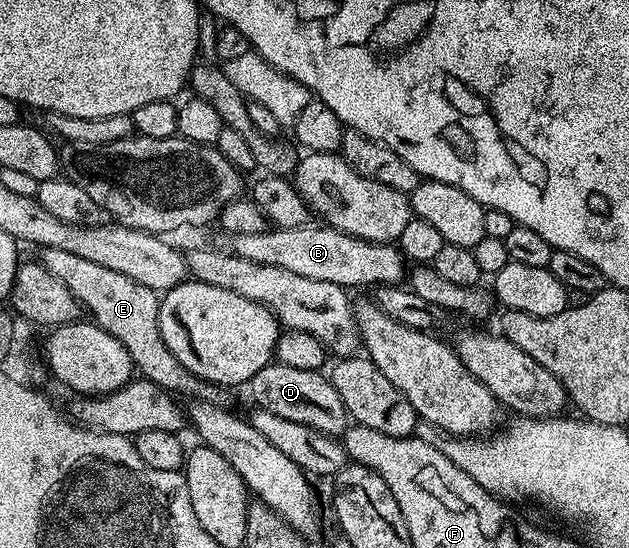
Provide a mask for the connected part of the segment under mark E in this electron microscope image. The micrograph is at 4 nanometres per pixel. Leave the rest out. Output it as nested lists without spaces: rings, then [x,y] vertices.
[[[45,248],[39,253],[38,260],[74,294],[81,309],[90,315],[91,323],[96,324],[110,338],[118,338],[122,346],[126,346],[126,354],[130,354],[132,367],[143,379],[162,386],[168,392],[179,397],[195,398],[214,402],[214,406],[225,406],[229,403],[227,387],[212,384],[208,380],[200,380],[193,372],[186,370],[174,354],[170,354],[170,346],[162,342],[160,329],[160,296],[150,286],[142,286],[142,282],[134,282],[134,278],[126,278],[126,274],[118,274],[118,270],[109,270],[106,266],[98,266],[98,262],[90,262],[90,258],[78,258],[78,254],[69,254],[66,250]]]

